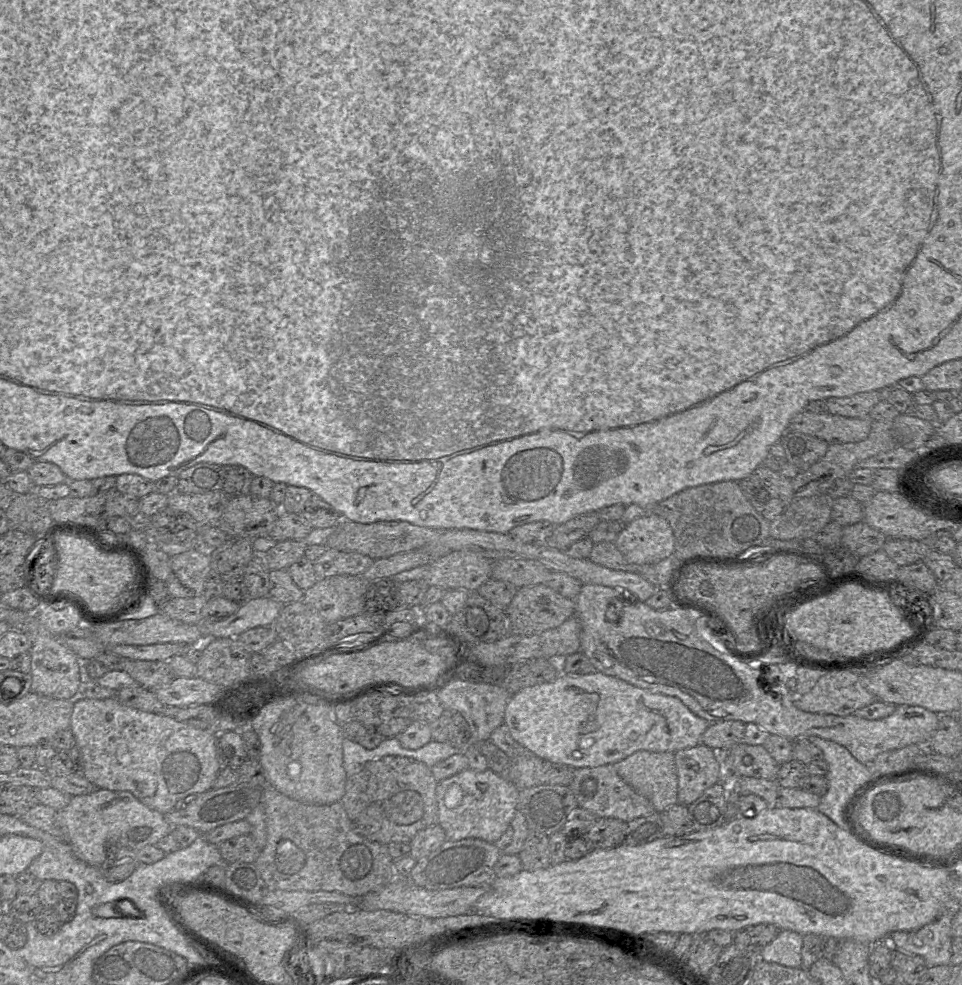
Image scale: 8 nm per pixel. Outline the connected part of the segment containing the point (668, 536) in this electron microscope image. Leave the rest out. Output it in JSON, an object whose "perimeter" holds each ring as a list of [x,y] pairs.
{"perimeter":[[[652,511],[623,526],[614,543],[627,561],[637,565],[656,563],[675,553],[670,524]]]}

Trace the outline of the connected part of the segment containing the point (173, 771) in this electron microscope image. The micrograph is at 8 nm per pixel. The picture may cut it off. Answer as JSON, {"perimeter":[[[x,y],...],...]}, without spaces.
{"perimeter":[[[116,697],[73,704],[70,730],[81,755],[81,773],[96,789],[129,791],[163,815],[192,795],[212,789],[220,771],[215,733],[125,706]]]}

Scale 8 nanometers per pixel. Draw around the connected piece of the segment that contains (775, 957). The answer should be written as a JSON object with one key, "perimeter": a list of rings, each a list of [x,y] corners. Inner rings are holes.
{"perimeter":[[[780,930],[778,935],[760,951],[759,958],[767,962],[798,968],[801,967],[802,948],[803,935],[791,930]]]}

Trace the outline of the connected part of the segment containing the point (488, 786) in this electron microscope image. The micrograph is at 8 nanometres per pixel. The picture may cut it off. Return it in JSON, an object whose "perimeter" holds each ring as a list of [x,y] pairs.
{"perimeter":[[[489,768],[483,772],[465,769],[438,782],[438,825],[445,831],[447,840],[476,838],[495,843],[506,832],[518,810],[519,793],[520,789],[511,781]]]}

